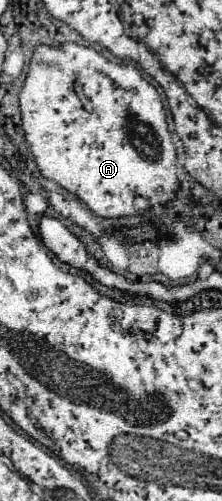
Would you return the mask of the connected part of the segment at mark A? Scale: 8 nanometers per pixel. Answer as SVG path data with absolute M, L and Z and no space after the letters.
M38 46L20 92L24 138L40 174L82 200L100 218L138 216L152 204L168 204L178 190L176 146L168 132L158 90L130 64L116 64L88 46Z

